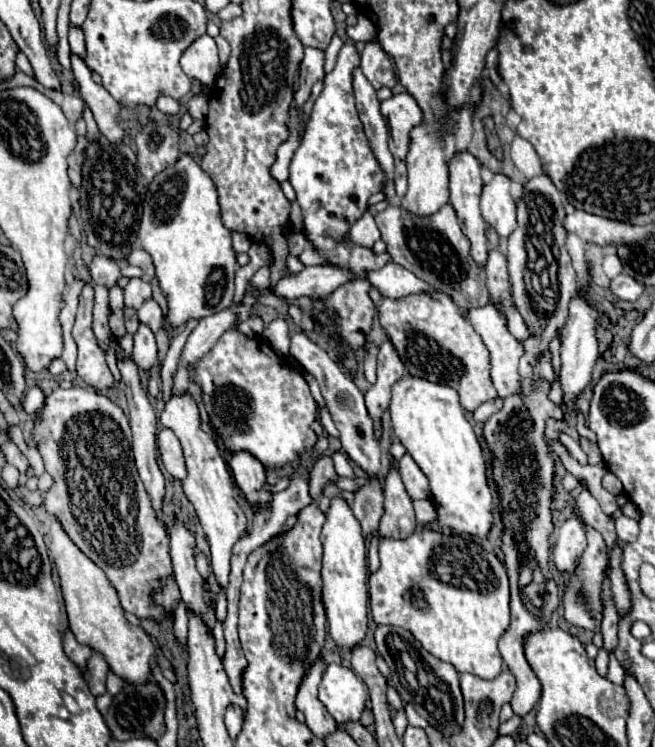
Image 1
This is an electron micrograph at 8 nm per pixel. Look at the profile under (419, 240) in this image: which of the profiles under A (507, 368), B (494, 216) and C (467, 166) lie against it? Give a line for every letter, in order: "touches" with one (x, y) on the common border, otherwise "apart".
A: touches (476, 307)
B: apart
C: touches (464, 235)

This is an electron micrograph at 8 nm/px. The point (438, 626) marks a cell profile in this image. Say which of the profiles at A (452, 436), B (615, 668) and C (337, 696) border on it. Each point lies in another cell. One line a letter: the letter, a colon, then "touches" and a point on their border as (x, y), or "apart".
A: touches (461, 535)
B: apart
C: apart

